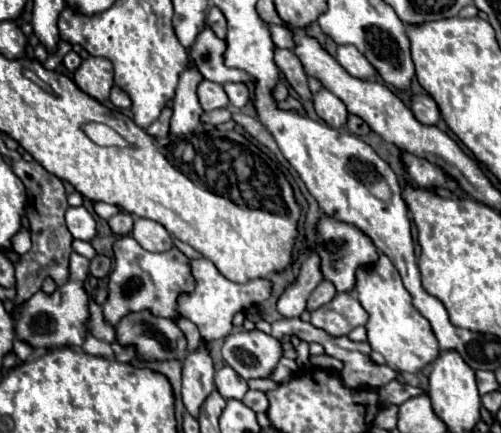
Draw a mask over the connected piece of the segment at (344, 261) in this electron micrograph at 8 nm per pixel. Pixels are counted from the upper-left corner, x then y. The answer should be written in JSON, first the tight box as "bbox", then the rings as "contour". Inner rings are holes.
{"bbox":[316,214,380,294],"contour":[[[326,214],[320,216],[318,222],[316,222],[316,232],[320,234],[320,238],[334,238],[334,242],[336,242],[336,250],[334,252],[328,250],[328,248],[326,248],[326,252],[320,252],[322,254],[322,258],[320,258],[322,278],[328,280],[328,282],[334,282],[336,294],[354,292],[354,288],[356,288],[356,270],[362,268],[362,266],[374,266],[378,262],[378,256],[380,256],[378,248],[356,226],[340,222],[334,216],[326,216]]]}

